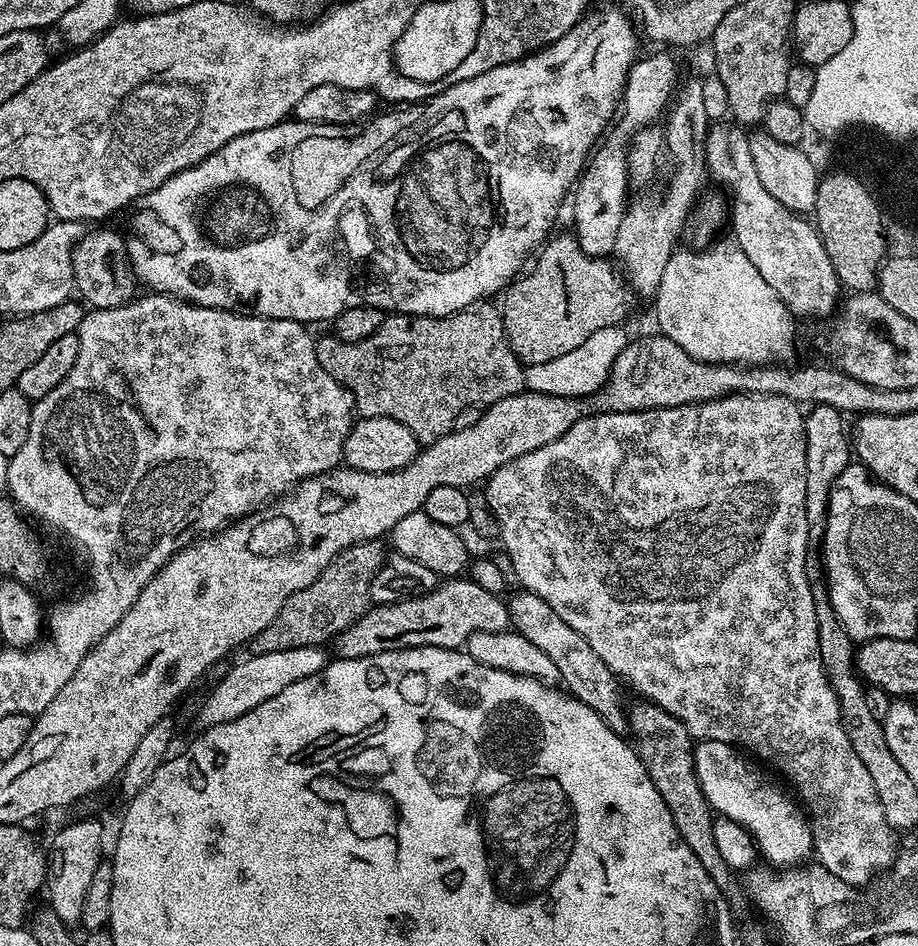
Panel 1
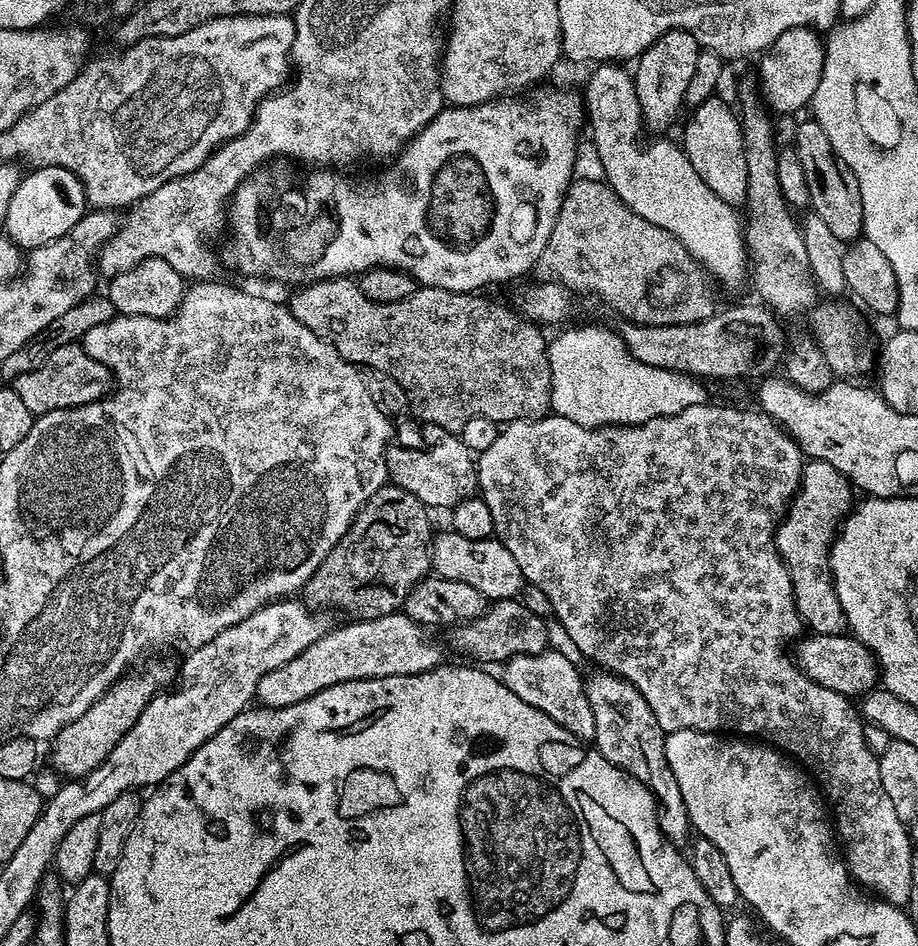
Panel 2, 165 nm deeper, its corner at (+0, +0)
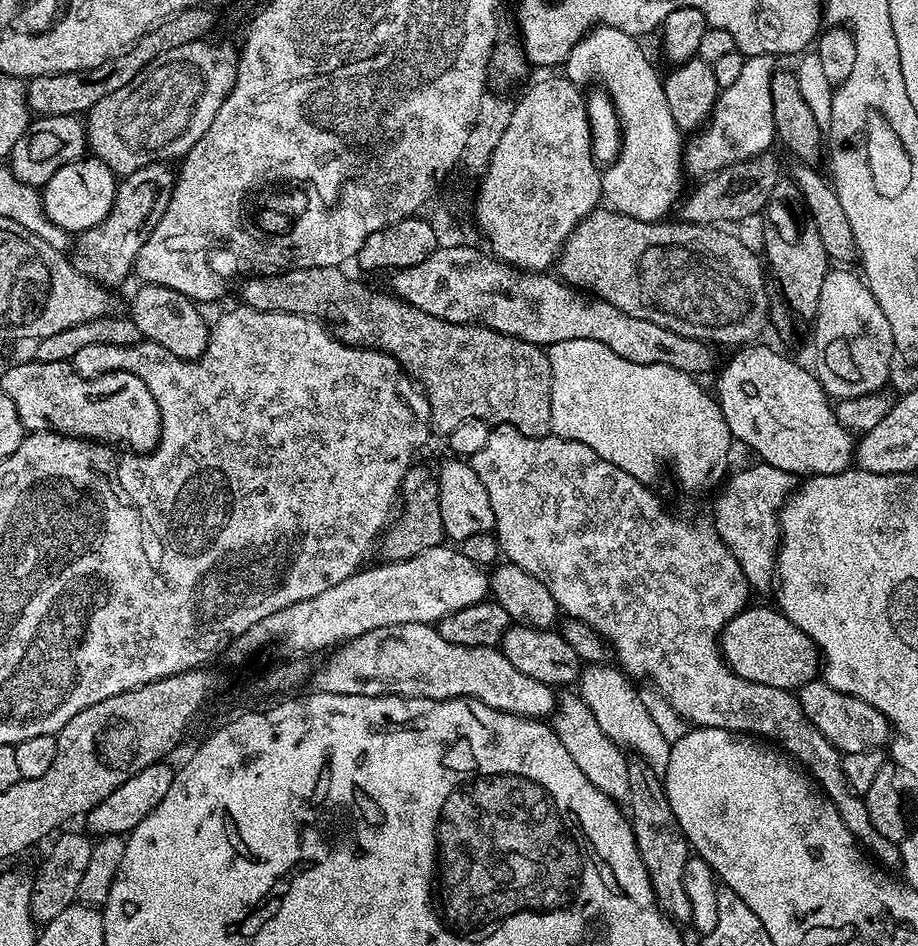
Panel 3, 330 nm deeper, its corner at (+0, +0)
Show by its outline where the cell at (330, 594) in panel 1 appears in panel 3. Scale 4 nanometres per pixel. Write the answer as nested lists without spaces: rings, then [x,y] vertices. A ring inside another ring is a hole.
[[[419,466],[409,468],[400,484],[400,496],[402,503],[378,541],[378,552],[381,552],[384,555],[381,557],[388,562],[414,558],[414,554],[422,554],[422,550],[430,550],[446,540],[442,526],[440,481],[433,469],[431,472],[430,469]]]

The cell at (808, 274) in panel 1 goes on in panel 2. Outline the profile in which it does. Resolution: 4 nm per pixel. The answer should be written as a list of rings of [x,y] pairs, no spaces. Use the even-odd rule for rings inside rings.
[[[716,95],[695,105],[691,111],[684,124],[682,139],[684,153],[690,158],[690,166],[698,170],[698,178],[702,178],[702,182],[706,182],[706,186],[710,186],[710,190],[722,198],[722,202],[733,206],[743,205],[748,190],[748,175],[739,115],[733,105],[720,101]]]

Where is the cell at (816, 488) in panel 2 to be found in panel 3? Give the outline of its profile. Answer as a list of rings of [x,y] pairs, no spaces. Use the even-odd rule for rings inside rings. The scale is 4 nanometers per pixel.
[[[756,462],[753,468],[744,468],[741,472],[730,476],[723,481],[724,489],[716,496],[716,509],[713,510],[711,519],[722,542],[734,554],[734,558],[738,558],[738,564],[742,566],[742,574],[746,574],[748,579],[749,589],[756,591],[757,588],[760,592],[771,593],[776,578],[776,552],[780,548],[780,510],[794,491],[793,473],[778,470],[763,462]]]

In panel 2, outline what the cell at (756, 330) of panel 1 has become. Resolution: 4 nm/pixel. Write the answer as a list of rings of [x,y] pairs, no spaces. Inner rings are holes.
[[[600,62],[595,65],[596,68],[588,76],[588,85],[582,91],[582,103],[586,109],[586,124],[592,127],[592,144],[596,147],[596,156],[600,159],[600,168],[603,179],[606,181],[608,187],[614,190],[614,194],[622,203],[626,205],[634,214],[638,214],[642,218],[646,218],[646,222],[650,222],[654,226],[658,226],[662,230],[672,232],[678,238],[678,242],[682,242],[682,246],[686,248],[688,253],[698,261],[705,272],[713,281],[721,280],[724,284],[740,284],[745,283],[746,277],[749,275],[750,269],[748,266],[748,250],[744,246],[744,229],[742,227],[741,217],[736,217],[737,209],[733,205],[722,202],[722,198],[718,198],[718,194],[714,194],[714,190],[710,190],[710,186],[706,186],[706,182],[702,182],[702,178],[698,178],[698,170],[694,170],[694,166],[690,166],[690,158],[684,153],[683,147],[679,143],[676,144],[672,140],[652,140],[649,144],[639,144],[640,128],[644,124],[644,115],[638,106],[638,94],[636,93],[636,81],[633,73],[628,72],[627,67],[621,66],[616,62]]]

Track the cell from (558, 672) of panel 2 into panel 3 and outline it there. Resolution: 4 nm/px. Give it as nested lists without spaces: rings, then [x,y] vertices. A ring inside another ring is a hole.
[[[564,690],[559,693],[558,707],[550,723],[558,734],[562,746],[566,746],[570,758],[574,758],[578,770],[582,770],[582,774],[586,774],[586,778],[590,778],[590,782],[594,782],[594,786],[598,786],[602,794],[617,802],[627,801],[631,797],[630,760],[627,760],[629,757],[625,749],[610,738],[606,738],[606,734],[602,734],[602,726],[598,726],[594,710],[586,706],[579,691]]]

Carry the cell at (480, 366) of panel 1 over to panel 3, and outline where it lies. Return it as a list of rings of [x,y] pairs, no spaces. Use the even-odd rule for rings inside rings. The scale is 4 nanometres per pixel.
[[[343,267],[334,268],[290,268],[287,272],[277,272],[275,274],[252,274],[240,288],[240,296],[243,307],[262,310],[263,312],[289,312],[295,316],[311,316],[314,320],[319,320],[321,324],[327,326],[332,335],[337,336],[343,344],[355,344],[358,348],[375,348],[377,352],[384,352],[388,356],[396,359],[397,364],[405,373],[409,372],[418,383],[424,387],[424,392],[428,395],[428,408],[432,411],[432,428],[441,434],[454,431],[461,422],[470,422],[470,418],[488,421],[489,425],[509,424],[514,430],[518,430],[527,436],[546,436],[551,433],[552,419],[550,418],[550,394],[552,393],[552,371],[548,361],[547,351],[539,344],[531,344],[522,338],[514,338],[510,334],[502,334],[498,330],[490,330],[481,324],[455,324],[446,322],[442,318],[434,318],[434,314],[426,314],[426,310],[418,310],[418,306],[410,306],[410,302],[399,300],[392,295],[391,291],[379,292],[376,288],[371,288],[368,284],[363,284],[360,280],[355,280],[352,276],[344,273]]]

